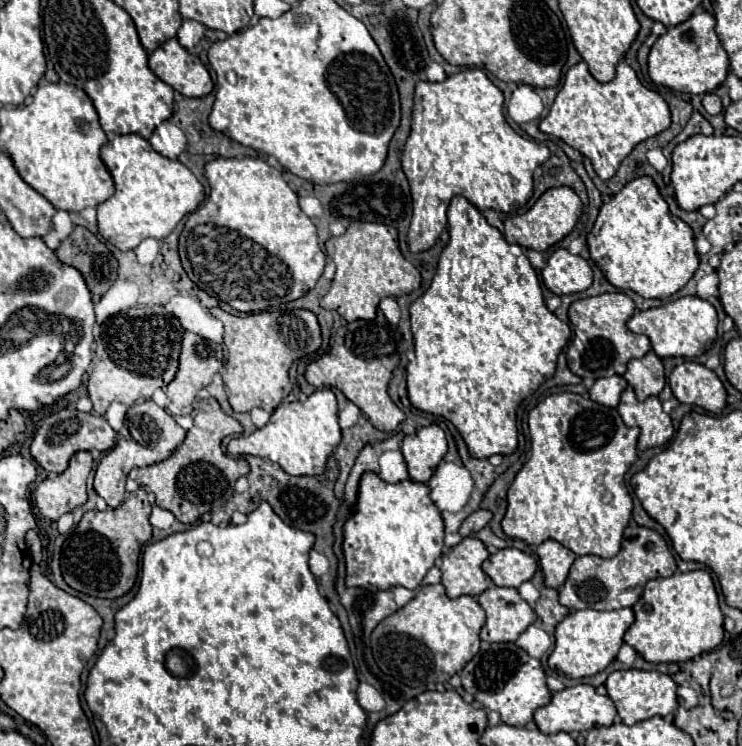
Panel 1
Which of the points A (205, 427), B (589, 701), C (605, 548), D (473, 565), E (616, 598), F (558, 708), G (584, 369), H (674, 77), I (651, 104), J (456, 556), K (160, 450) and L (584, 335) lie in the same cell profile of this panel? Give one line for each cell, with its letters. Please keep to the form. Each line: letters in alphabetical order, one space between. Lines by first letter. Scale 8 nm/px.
A
B F
C
D J
E
G L
H
I
K

